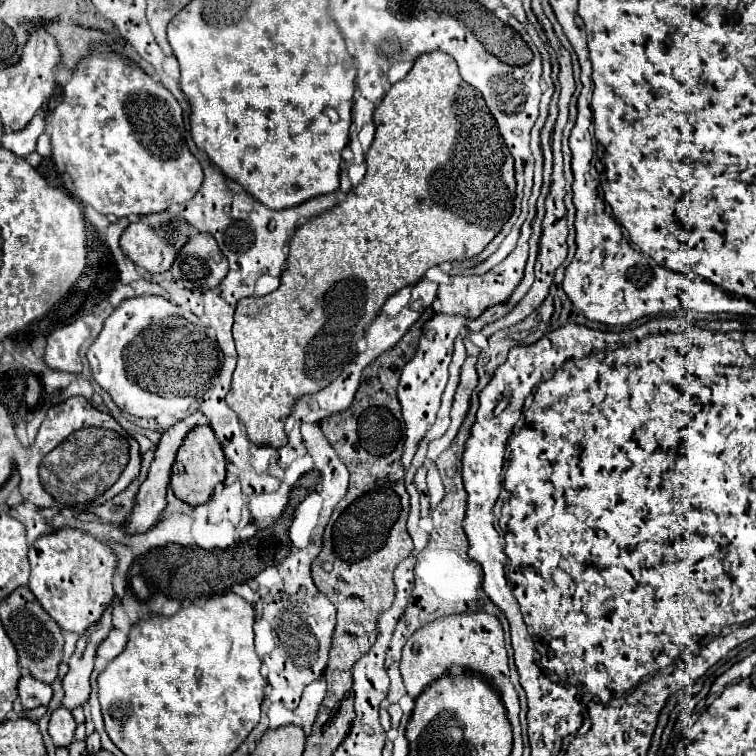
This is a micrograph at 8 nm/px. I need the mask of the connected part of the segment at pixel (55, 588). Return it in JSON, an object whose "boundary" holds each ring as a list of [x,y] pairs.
{"boundary":[[[64,526],[52,534],[44,534],[30,546],[28,558],[32,568],[28,582],[30,590],[66,632],[84,634],[84,630],[98,622],[102,612],[116,598],[114,574],[118,556],[108,544],[96,540],[86,530]]]}

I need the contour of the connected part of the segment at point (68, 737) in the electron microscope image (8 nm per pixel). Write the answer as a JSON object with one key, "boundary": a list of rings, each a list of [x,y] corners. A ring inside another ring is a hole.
{"boundary":[[[58,706],[52,716],[50,716],[50,726],[48,732],[54,740],[56,746],[70,746],[70,742],[74,740],[74,730],[76,730],[76,722],[70,714],[68,708]]]}

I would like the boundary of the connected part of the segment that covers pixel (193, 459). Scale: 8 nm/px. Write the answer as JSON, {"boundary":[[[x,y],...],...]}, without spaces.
{"boundary":[[[198,426],[194,430],[190,430],[180,446],[180,450],[176,452],[176,462],[172,466],[172,480],[170,486],[174,490],[174,494],[188,502],[190,506],[198,506],[208,502],[214,486],[218,482],[222,482],[226,476],[226,464],[224,464],[224,454],[222,448],[218,444],[218,440],[214,438],[214,432],[210,426]]]}

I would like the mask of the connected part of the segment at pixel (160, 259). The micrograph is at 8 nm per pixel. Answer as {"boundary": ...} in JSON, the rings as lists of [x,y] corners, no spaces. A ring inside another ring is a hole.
{"boundary":[[[164,210],[164,212],[144,214],[136,222],[130,222],[128,228],[122,232],[120,248],[136,266],[148,270],[150,274],[158,274],[158,272],[168,272],[172,268],[178,252],[184,248],[188,238],[190,238],[190,224],[182,216]]]}

